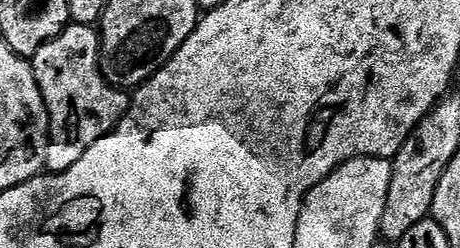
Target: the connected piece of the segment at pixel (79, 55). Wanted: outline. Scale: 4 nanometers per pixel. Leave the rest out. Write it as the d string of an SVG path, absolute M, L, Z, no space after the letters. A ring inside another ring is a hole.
M69 23L67 28L58 34L58 38L50 38L38 50L38 54L30 57L32 73L38 82L38 90L46 102L48 111L48 153L46 168L49 173L65 172L106 134L110 134L118 126L118 122L126 113L130 96L123 88L111 84L100 69L100 34L93 25Z

